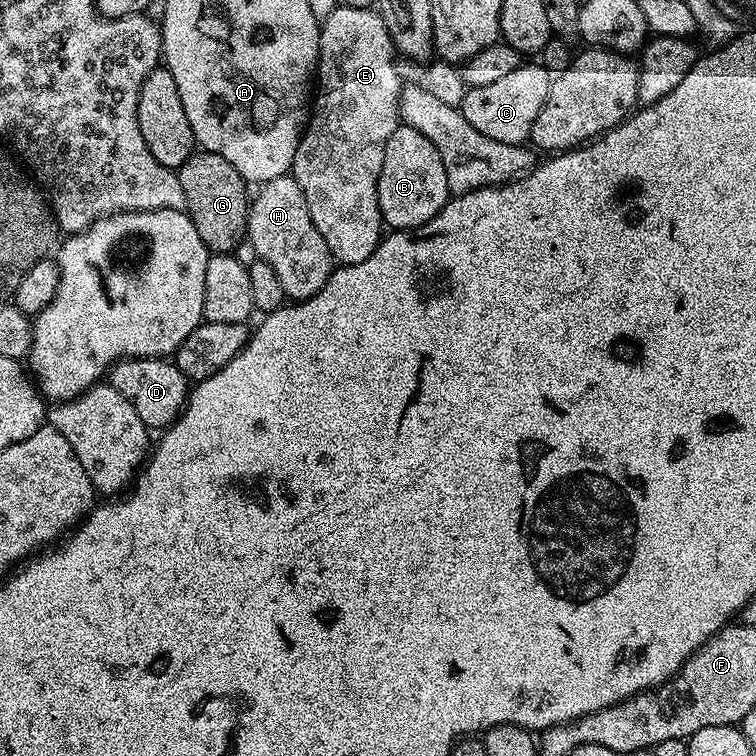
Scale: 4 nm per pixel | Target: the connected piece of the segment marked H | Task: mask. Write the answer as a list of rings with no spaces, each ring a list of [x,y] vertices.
[[[292,175],[279,176],[259,185],[260,192],[251,197],[248,210],[247,243],[252,243],[255,255],[266,261],[278,279],[289,301],[299,302],[318,294],[332,277],[334,261],[322,234],[306,210],[306,198],[302,198],[302,186]]]

